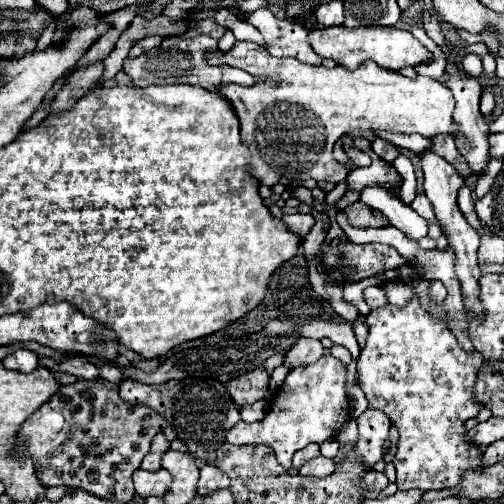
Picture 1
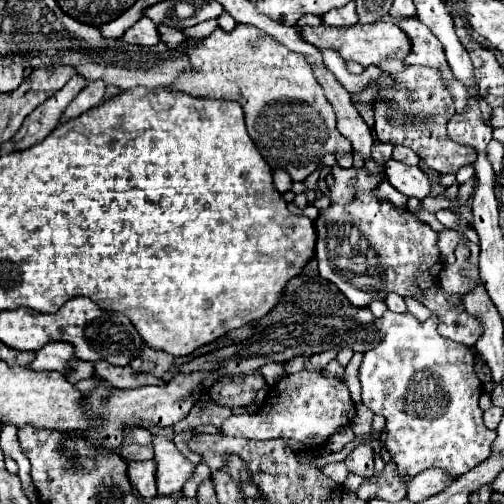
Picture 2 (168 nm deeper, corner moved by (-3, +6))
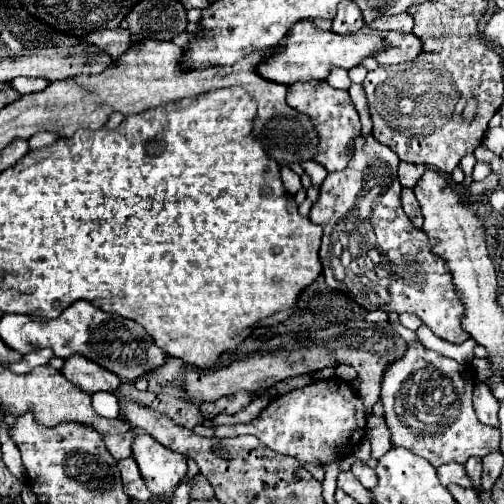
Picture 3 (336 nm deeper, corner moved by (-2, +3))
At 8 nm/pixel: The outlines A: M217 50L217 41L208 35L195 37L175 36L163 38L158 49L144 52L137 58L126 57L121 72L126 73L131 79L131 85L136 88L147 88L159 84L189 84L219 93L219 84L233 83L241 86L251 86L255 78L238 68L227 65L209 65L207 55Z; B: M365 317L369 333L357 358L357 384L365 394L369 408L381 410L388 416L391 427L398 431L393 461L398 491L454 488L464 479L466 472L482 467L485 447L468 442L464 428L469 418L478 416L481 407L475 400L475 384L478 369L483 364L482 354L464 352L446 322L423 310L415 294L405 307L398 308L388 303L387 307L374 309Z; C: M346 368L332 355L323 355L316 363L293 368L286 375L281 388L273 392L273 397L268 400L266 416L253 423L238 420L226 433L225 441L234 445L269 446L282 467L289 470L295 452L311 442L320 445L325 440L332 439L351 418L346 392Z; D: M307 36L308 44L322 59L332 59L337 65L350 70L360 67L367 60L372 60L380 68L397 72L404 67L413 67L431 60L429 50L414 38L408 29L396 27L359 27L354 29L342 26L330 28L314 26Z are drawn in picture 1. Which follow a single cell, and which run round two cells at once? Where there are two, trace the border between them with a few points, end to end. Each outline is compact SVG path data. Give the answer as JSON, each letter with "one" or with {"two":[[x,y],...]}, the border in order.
{"A":"one","B":"one","C":"one","D":"one"}

